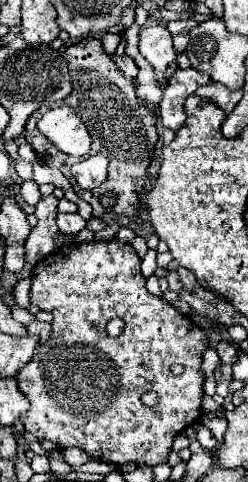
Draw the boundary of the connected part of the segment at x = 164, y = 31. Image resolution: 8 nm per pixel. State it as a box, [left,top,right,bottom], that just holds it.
[140,24,176,84]

